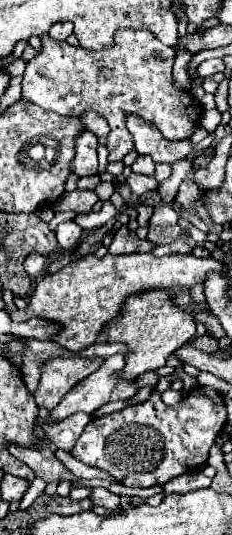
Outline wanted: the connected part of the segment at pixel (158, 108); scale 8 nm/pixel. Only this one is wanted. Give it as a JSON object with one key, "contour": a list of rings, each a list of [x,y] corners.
{"contour":[[[118,29],[114,45],[104,51],[72,47],[66,41],[56,41],[48,35],[42,35],[40,41],[42,53],[28,61],[24,73],[22,99],[58,115],[82,115],[86,111],[100,113],[110,125],[106,141],[110,163],[122,161],[134,149],[134,139],[126,129],[126,115],[138,115],[154,123],[170,141],[188,139],[194,133],[194,127],[204,113],[202,105],[192,93],[174,87],[172,67],[176,51],[174,47],[162,45],[150,31]]]}

